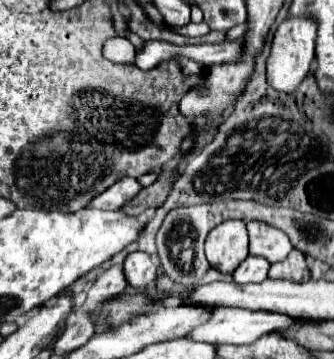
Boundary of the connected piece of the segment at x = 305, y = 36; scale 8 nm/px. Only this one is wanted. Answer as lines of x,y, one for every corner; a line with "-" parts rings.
288,18
284,20
272,40
270,56
266,58
266,80
268,84
282,94
292,94
298,84
308,76
316,48
316,24
310,18

